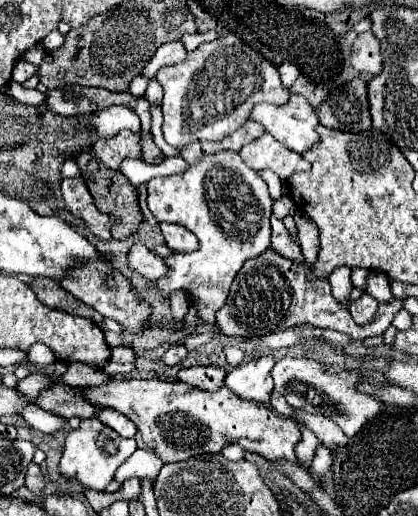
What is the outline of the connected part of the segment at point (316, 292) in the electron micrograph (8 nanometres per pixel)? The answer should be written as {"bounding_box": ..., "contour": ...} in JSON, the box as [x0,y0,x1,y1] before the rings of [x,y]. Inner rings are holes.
{"bounding_box":[216,250,402,340],"contour":[[[266,250],[262,256],[248,260],[240,268],[236,280],[232,282],[226,306],[216,312],[218,328],[228,338],[258,338],[264,334],[280,332],[298,324],[312,324],[318,328],[332,328],[350,334],[354,340],[364,340],[368,336],[380,336],[392,322],[394,314],[402,308],[400,300],[380,304],[374,320],[366,326],[354,324],[350,312],[332,298],[328,280],[314,280],[312,270],[304,264],[284,260],[280,254]]]}

